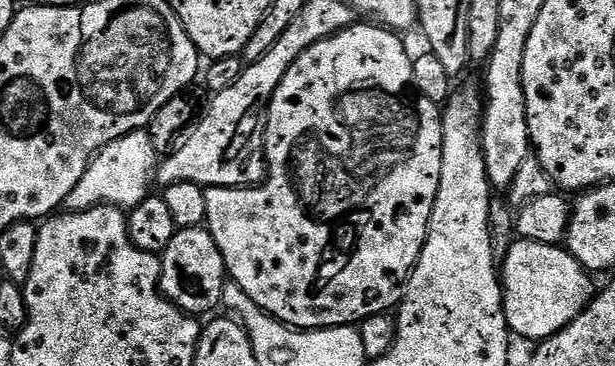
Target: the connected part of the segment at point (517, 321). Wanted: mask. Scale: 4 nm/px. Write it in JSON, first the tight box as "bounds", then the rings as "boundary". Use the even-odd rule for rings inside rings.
{"bounds":[500,238,596,342],"boundary":[[[521,238],[513,241],[507,260],[500,266],[500,279],[502,309],[506,312],[507,328],[515,337],[523,336],[526,340],[534,340],[533,342],[547,340],[552,334],[564,330],[564,326],[572,323],[588,307],[596,292],[596,287],[590,281],[593,280],[591,273],[587,272],[583,264],[576,262],[576,258],[572,258],[565,247]]]}

